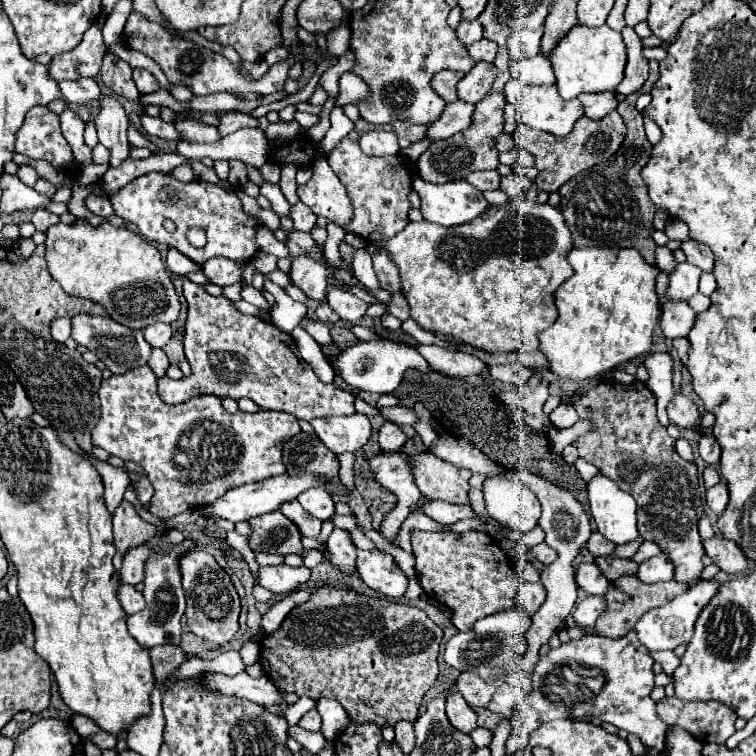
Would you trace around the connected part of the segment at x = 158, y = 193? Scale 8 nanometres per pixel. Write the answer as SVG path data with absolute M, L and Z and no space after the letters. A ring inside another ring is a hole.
M151 172L151 174L139 176L139 180L129 182L115 194L109 194L109 202L117 216L125 218L127 222L139 228L143 238L177 248L179 252L183 252L197 264L205 264L207 260L217 256L225 256L235 262L247 262L257 252L257 244L255 244L257 222L243 212L239 198L221 186L215 186L203 180L179 182L173 174ZM165 218L171 218L177 224L175 232L167 232L163 228ZM189 228L205 230L207 244L203 248L191 246L191 242L187 240Z

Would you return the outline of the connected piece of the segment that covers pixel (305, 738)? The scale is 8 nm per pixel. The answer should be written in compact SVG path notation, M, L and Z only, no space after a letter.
M289 726L289 736L295 738L311 754L317 754L325 746L325 738L321 732L301 730L301 726Z

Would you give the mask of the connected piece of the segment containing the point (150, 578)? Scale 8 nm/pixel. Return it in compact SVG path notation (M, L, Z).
M185 540L175 550L155 554L147 560L145 568L145 608L139 614L133 614L127 618L129 634L143 646L153 648L159 644L179 644L181 642L181 618L185 614L185 594L181 588L181 576L179 576L179 558L187 554L193 548L191 540Z

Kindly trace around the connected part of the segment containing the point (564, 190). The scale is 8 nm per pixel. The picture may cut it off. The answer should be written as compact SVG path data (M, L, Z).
M643 90L629 94L617 106L617 112L627 124L627 138L617 150L617 154L611 160L593 166L591 170L581 172L569 182L565 182L559 188L559 194L561 194L561 208L565 212L565 222L573 234L573 244L577 248L583 246L635 248L643 254L647 262L655 264L657 244L651 238L655 228L651 222L645 220L653 220L657 208L651 202L647 194L647 186L641 178L641 170L643 166L647 166L647 158L651 158L651 144L645 136L643 114L635 108L635 102L641 94Z

